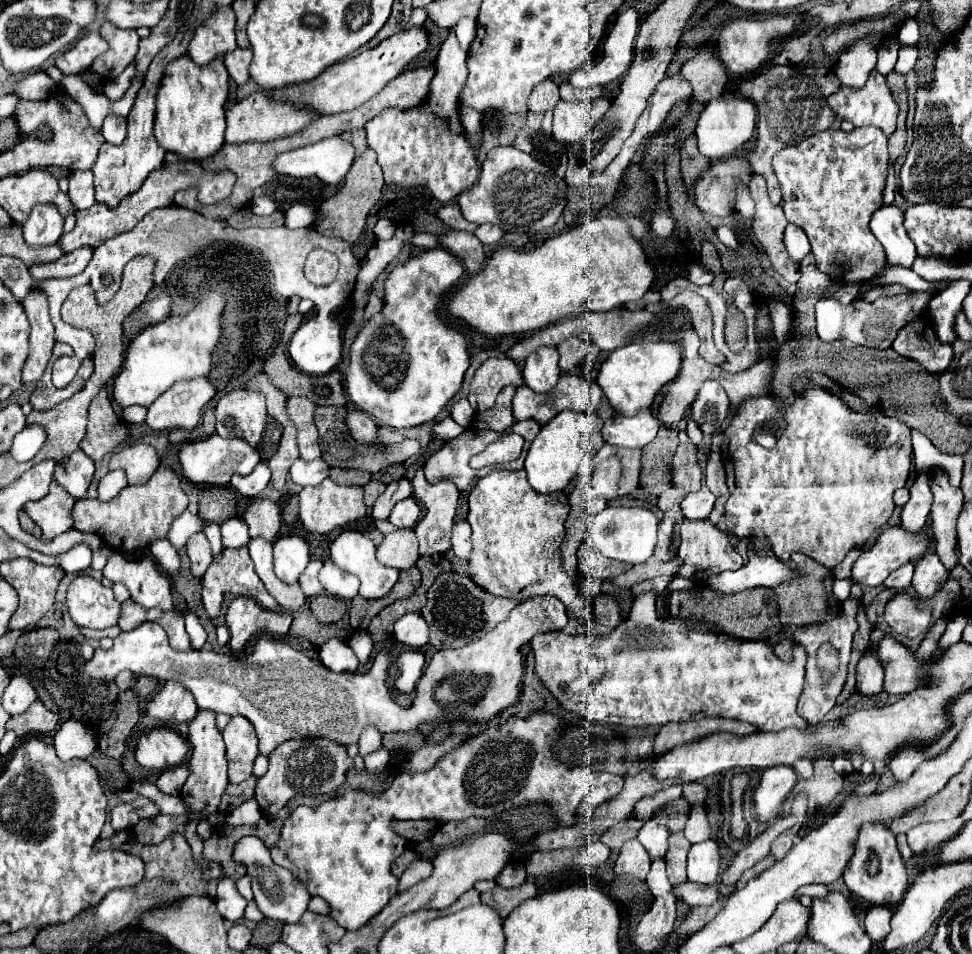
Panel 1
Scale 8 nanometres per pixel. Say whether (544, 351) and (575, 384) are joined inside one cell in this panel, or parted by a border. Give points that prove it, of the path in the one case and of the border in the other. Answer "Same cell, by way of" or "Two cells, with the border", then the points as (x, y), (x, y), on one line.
Two cells, with the border (524, 385), (527, 385), (537, 394), (547, 393), (557, 385), (562, 373)

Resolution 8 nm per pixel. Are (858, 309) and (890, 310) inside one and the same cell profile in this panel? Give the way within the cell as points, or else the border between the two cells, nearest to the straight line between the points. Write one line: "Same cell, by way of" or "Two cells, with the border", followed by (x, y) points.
Same cell, by way of (874, 316)

